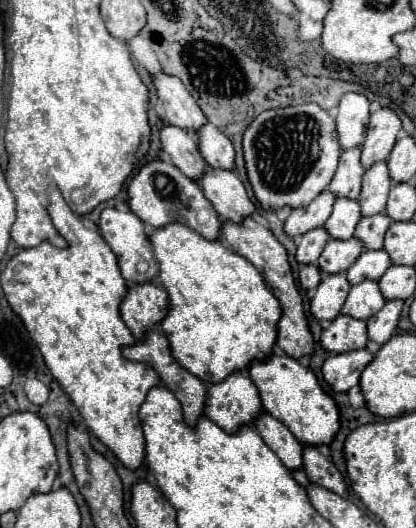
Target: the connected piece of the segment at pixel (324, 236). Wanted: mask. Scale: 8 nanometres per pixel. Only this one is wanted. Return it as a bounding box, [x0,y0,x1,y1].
[296,228,330,264]

